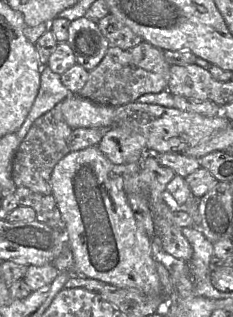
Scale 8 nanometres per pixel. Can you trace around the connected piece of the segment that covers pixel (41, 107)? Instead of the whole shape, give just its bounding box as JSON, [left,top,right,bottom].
[16,66,73,140]

